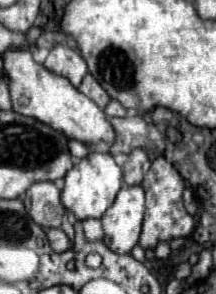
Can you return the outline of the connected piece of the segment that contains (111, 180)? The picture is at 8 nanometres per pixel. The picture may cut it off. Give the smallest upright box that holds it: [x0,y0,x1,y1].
[61,153,123,221]

